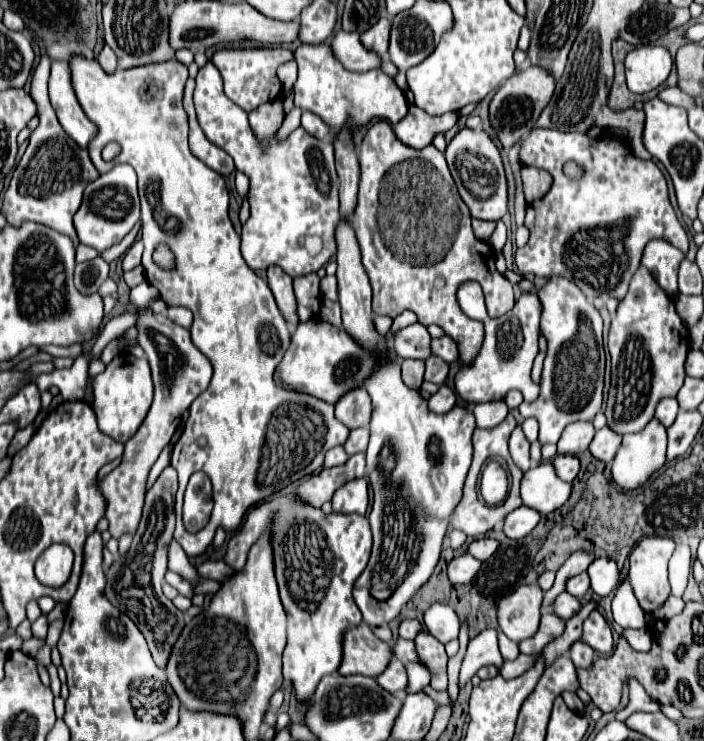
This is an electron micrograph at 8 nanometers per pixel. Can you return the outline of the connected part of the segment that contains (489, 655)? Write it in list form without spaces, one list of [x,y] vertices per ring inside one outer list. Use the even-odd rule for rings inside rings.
[[[484,630],[468,642],[468,650],[464,654],[460,676],[458,676],[458,688],[460,690],[478,672],[478,668],[482,668],[486,664],[496,664],[498,668],[502,666],[504,660],[500,656],[500,652],[496,652],[498,650],[496,634],[498,634],[496,630]]]

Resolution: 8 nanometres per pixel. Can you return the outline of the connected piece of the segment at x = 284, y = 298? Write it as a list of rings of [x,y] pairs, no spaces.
[[[278,266],[266,268],[266,280],[268,286],[276,298],[276,304],[284,318],[288,320],[288,326],[294,330],[298,326],[298,316],[294,316],[294,290],[292,290],[292,278]]]

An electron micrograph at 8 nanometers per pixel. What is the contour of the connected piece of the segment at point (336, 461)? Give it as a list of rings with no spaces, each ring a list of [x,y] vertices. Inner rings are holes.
[[[336,446],[332,448],[330,452],[326,452],[326,458],[324,458],[324,466],[322,468],[332,468],[332,466],[340,466],[348,460],[348,454],[342,452],[342,446]]]

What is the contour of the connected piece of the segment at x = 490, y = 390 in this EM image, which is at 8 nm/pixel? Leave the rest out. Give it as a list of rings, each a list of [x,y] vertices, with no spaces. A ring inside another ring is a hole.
[[[526,292],[516,300],[516,306],[500,316],[490,320],[488,316],[482,320],[486,326],[486,338],[482,350],[478,352],[472,366],[462,368],[454,378],[456,394],[470,404],[502,400],[508,390],[520,390],[524,400],[534,402],[538,398],[538,384],[530,380],[530,370],[534,356],[538,354],[538,330],[540,330],[540,312],[542,304],[536,292]],[[510,320],[518,320],[518,326],[512,328]]]

